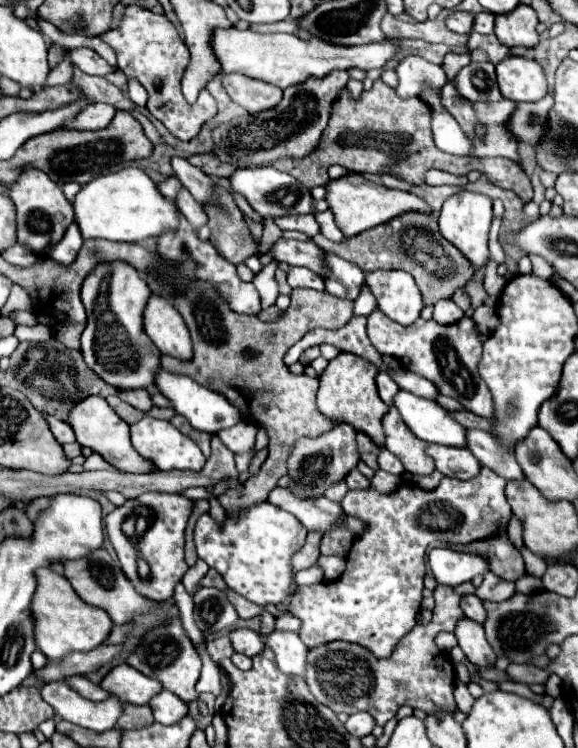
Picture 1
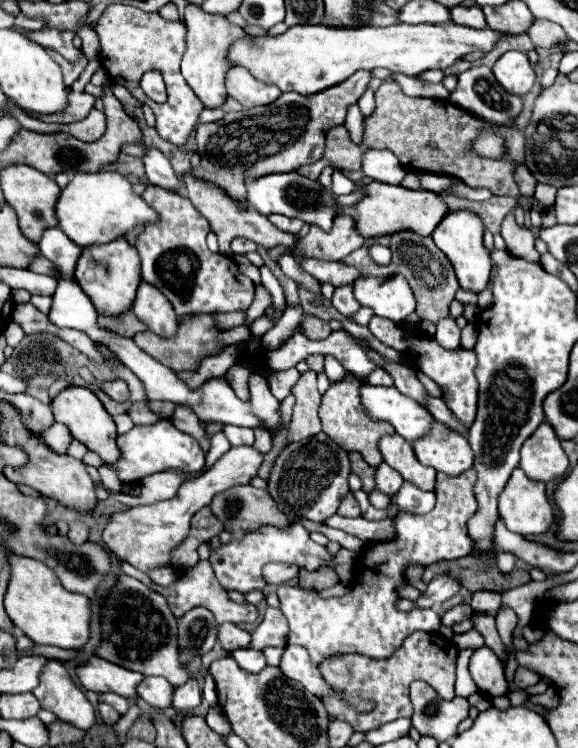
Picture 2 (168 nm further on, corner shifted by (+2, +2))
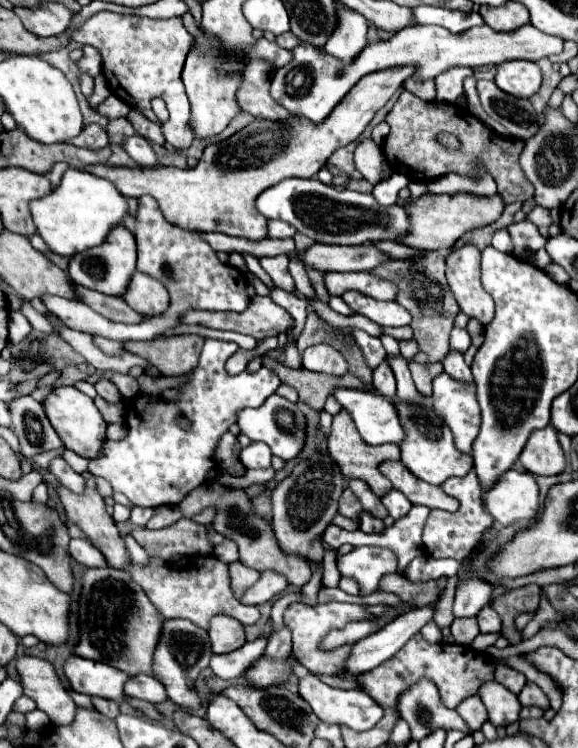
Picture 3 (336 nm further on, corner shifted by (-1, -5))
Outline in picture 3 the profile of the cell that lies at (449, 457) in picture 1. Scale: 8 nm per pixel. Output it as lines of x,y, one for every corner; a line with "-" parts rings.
394,401
398,407
400,423
406,431
406,439
400,443
402,449
402,463
422,481
432,483
432,485
442,485
448,477
462,477
472,469
472,457
468,453
462,453
456,449
454,439
446,423
434,413
430,401
424,405
414,405
414,403
404,403
404,401

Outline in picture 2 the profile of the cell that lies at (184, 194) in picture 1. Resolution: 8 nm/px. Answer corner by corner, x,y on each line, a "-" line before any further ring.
145,148
145,154
141,160
145,164
145,176
147,176
149,184
167,188
177,194
185,194
185,184
173,172
169,160
157,148

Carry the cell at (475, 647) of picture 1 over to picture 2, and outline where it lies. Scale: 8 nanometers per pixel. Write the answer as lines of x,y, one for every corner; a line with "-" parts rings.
487,646
473,652
469,672
471,672
471,678
477,684
477,688
483,694
487,694
489,698
509,694
507,692
509,686
507,686
507,680
503,674
503,666
501,666
501,662
497,662
495,652
489,650

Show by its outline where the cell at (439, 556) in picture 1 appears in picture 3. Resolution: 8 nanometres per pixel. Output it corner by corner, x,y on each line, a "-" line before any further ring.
414,607
408,613
402,613
400,617
392,619
384,629
368,635
368,639
362,639
352,647
352,655
348,657
346,671
352,675
358,675
360,671
370,671
376,665
384,663
388,657
396,655
412,635
420,633
420,629
434,617
434,607

